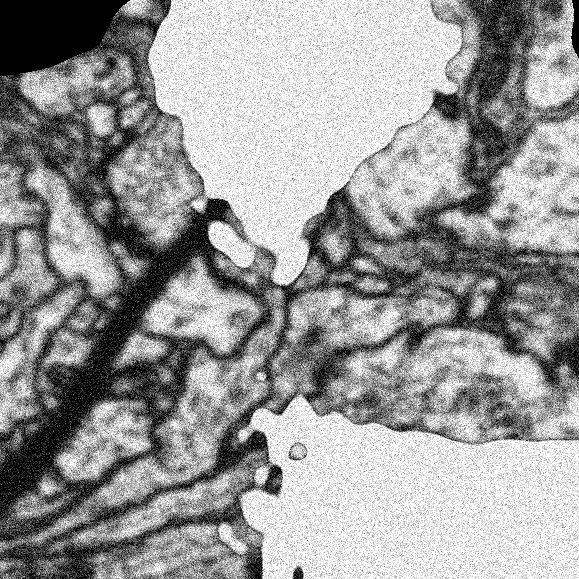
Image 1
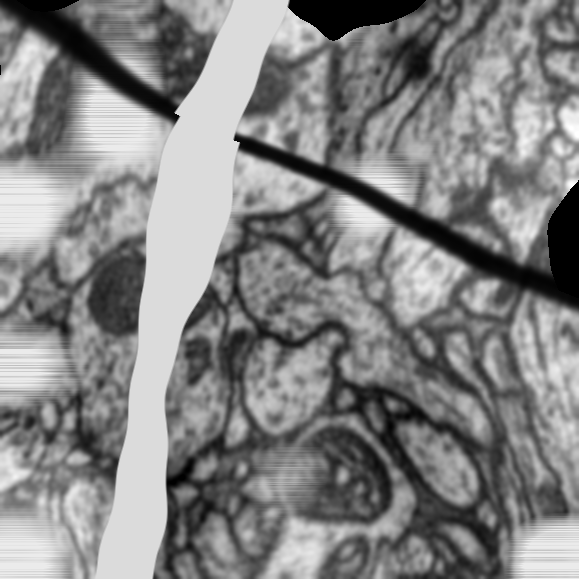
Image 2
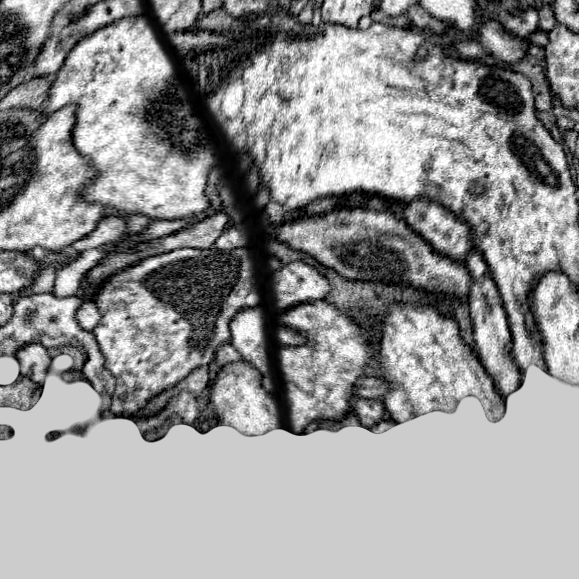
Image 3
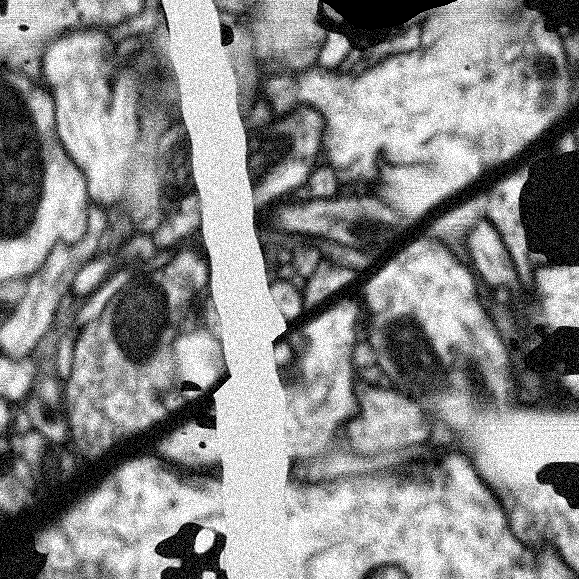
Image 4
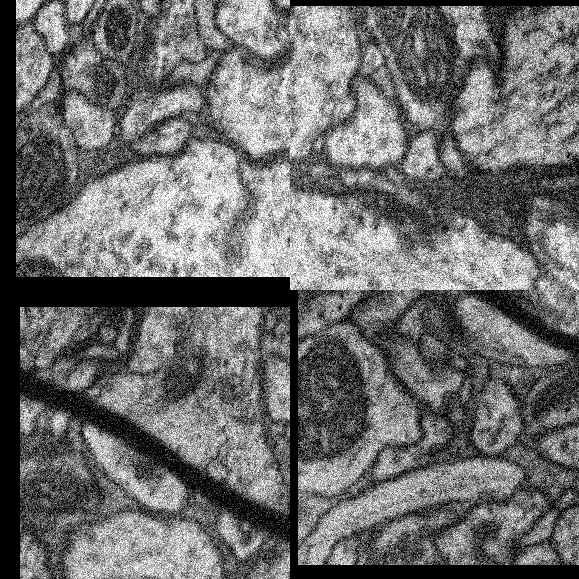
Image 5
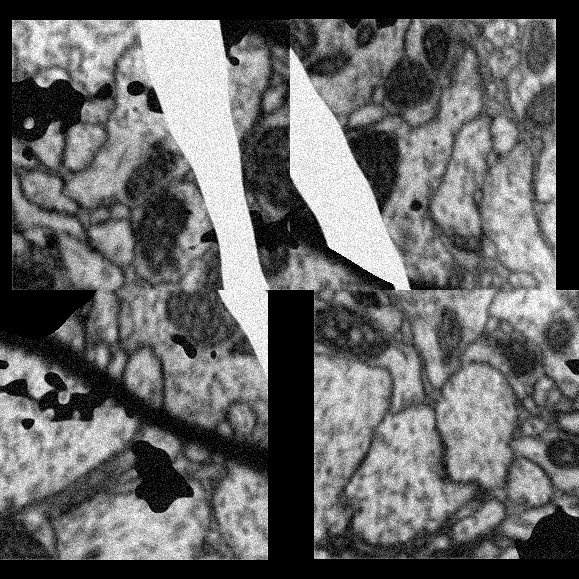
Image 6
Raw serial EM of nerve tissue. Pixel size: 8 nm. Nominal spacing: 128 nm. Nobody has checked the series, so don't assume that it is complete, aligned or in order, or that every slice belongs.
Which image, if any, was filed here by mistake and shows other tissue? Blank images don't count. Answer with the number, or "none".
6

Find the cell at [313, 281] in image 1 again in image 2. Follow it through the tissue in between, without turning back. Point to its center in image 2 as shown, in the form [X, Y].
[309, 247]

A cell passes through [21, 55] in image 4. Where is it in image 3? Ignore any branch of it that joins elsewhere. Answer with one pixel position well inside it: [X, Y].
[32, 93]

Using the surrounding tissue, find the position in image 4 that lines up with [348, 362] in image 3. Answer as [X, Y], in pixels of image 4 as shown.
[360, 329]

